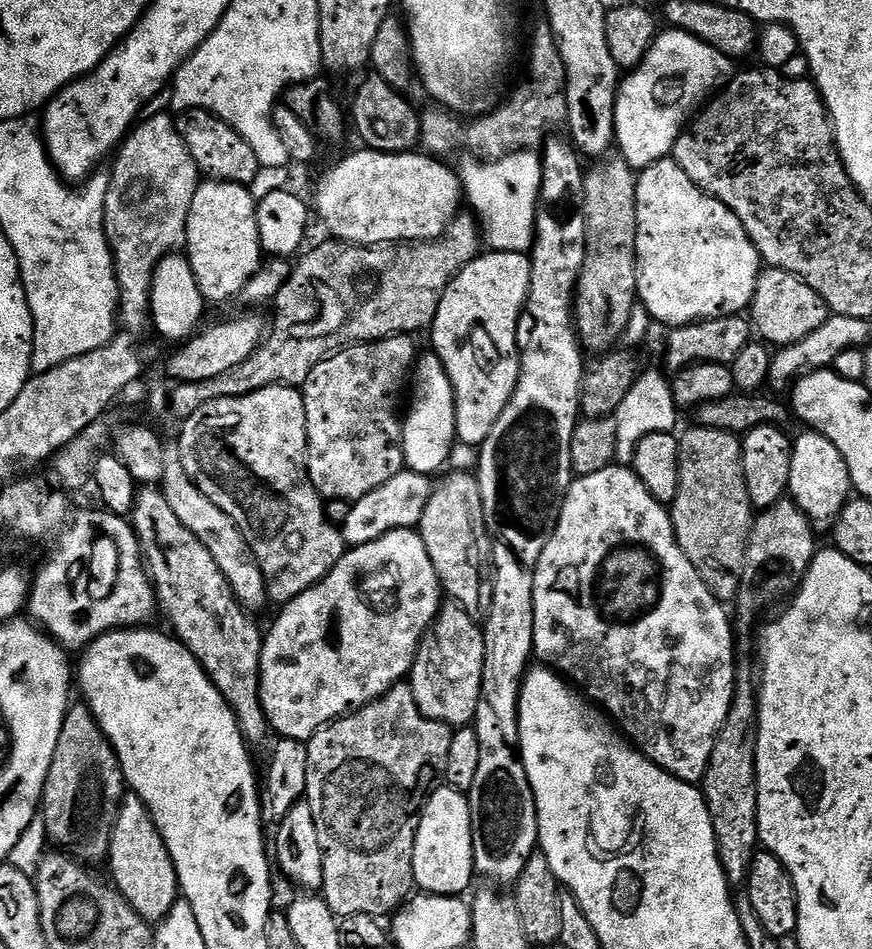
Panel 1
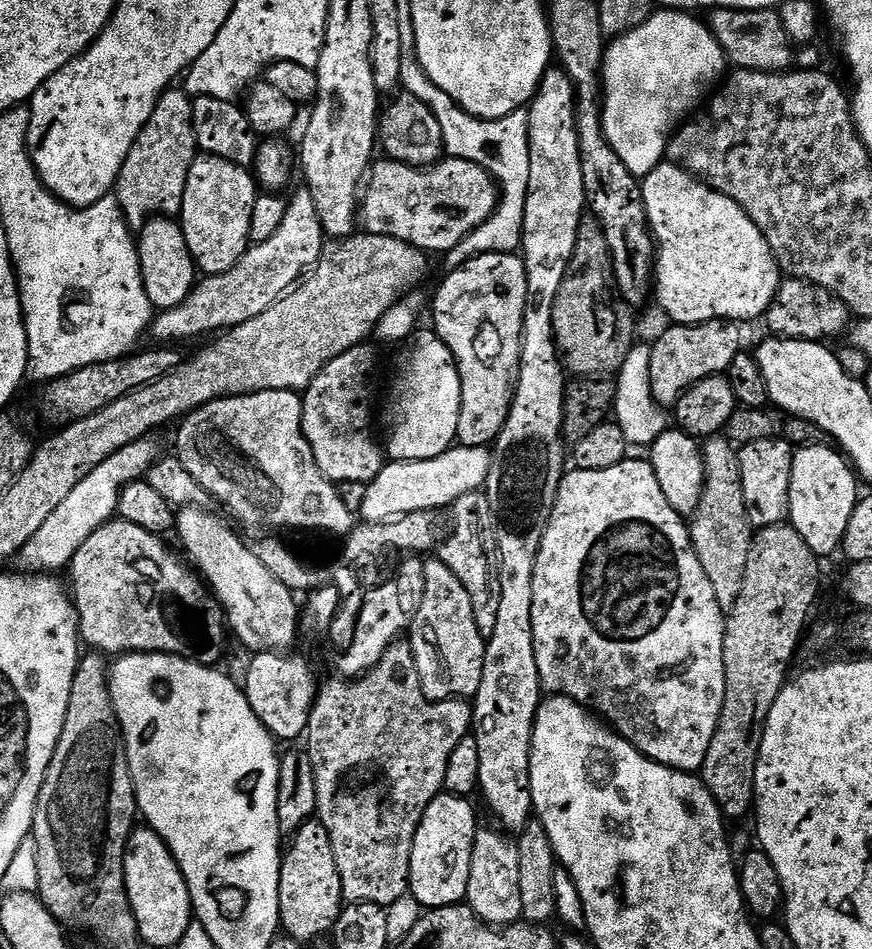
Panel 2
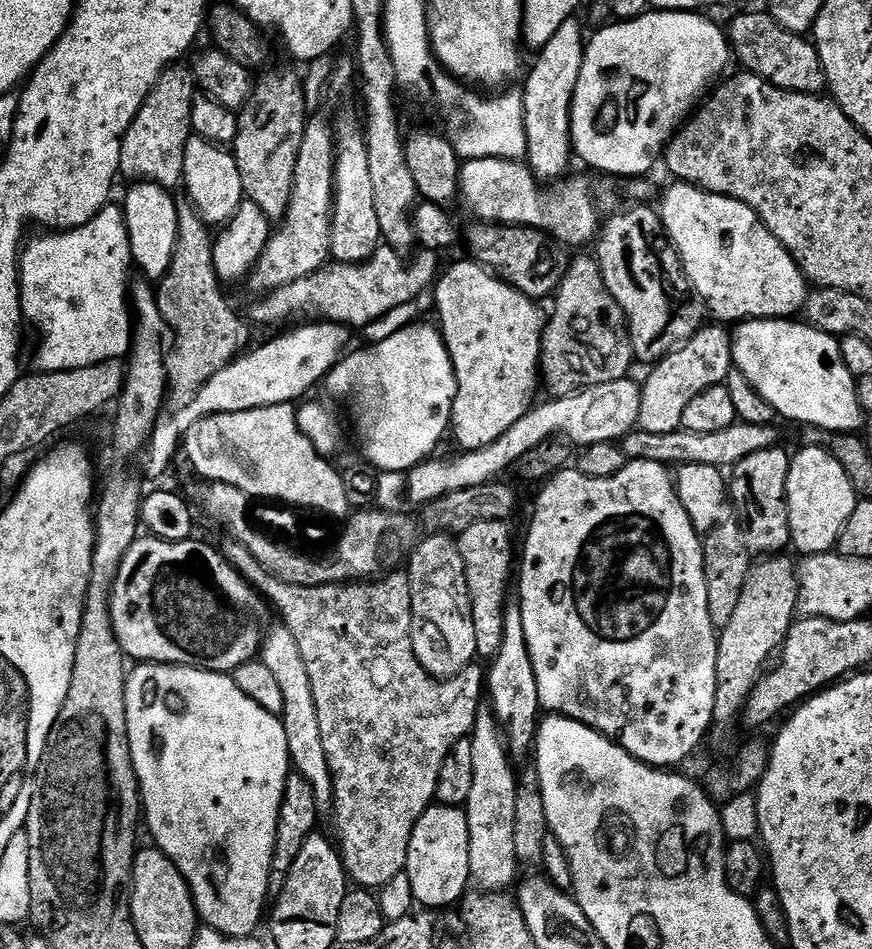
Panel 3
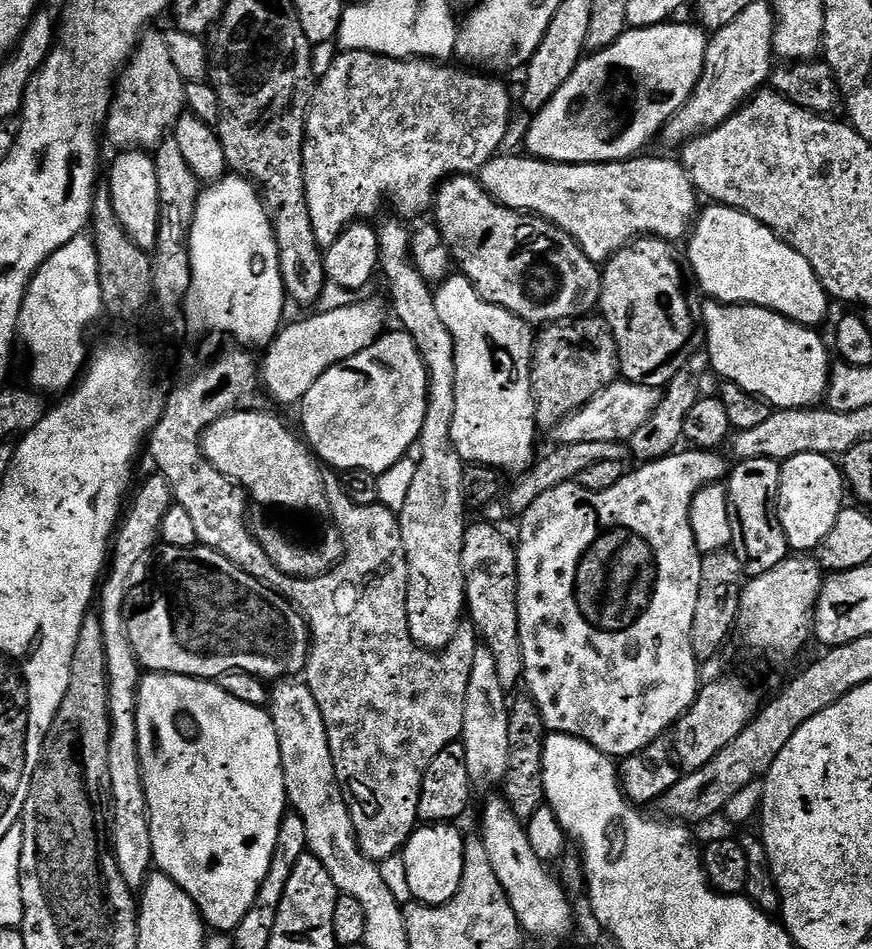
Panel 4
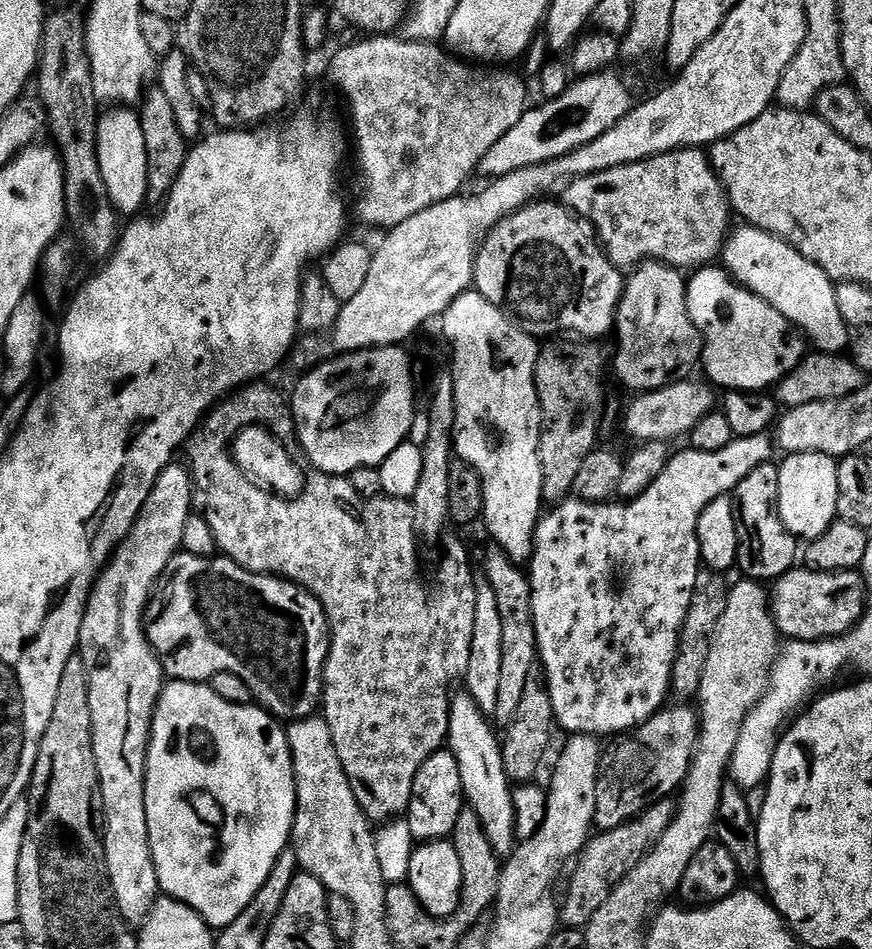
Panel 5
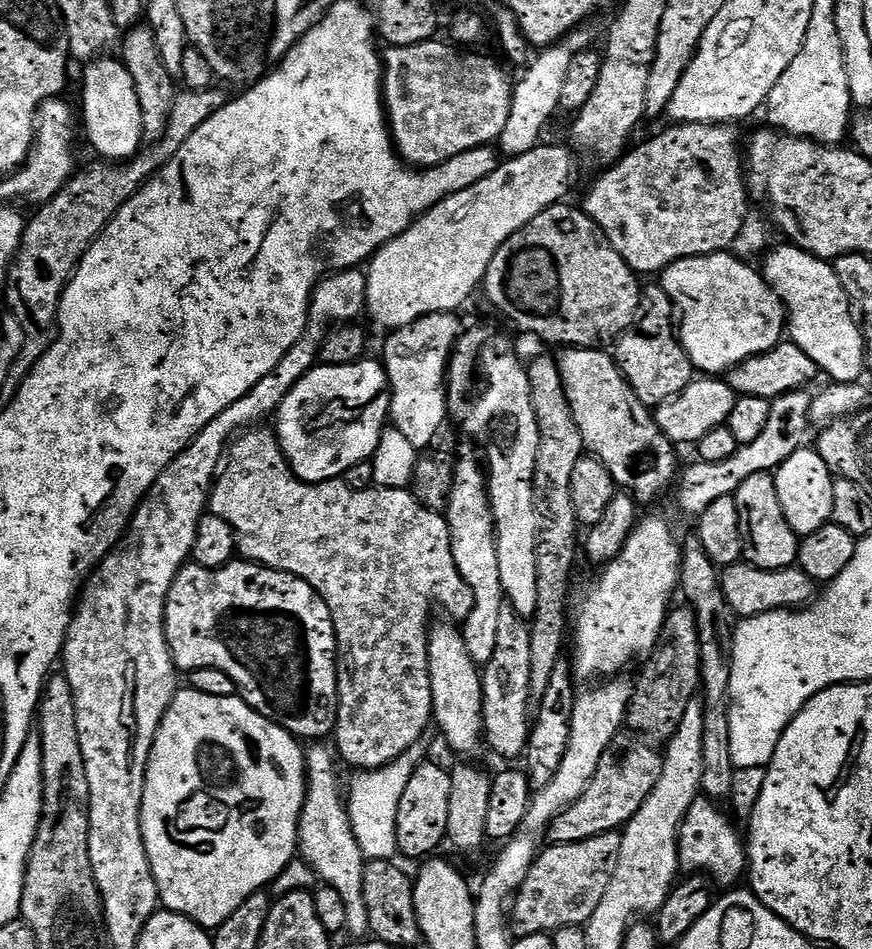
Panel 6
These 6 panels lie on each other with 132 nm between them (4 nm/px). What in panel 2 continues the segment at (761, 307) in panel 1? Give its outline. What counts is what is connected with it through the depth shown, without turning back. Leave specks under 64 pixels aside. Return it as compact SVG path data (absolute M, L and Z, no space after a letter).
M788 278L776 291L774 302L768 308L766 321L773 337L782 340L815 340L832 342L835 336L843 337L850 327L848 308L833 292L808 280Z

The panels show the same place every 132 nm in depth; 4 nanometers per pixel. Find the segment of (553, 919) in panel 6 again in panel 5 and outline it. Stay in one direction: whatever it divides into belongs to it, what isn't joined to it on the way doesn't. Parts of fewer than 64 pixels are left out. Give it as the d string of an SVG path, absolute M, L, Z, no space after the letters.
M675 799L657 800L641 816L636 816L609 832L597 831L589 839L580 851L578 863L571 869L566 880L566 887L562 892L560 922L563 927L583 929L590 922L590 918L594 918L594 914L598 914L602 902L606 902L606 898L610 898L616 883L627 872L634 870L634 866L638 866L638 862L642 862L644 855L658 842L658 838L662 838L662 834L666 834L670 822L676 816L677 807Z

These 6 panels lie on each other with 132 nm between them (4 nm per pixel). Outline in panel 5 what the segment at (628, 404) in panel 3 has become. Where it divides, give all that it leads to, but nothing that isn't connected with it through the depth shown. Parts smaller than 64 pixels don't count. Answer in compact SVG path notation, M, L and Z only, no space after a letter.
M691 379L679 380L653 392L642 392L624 412L624 428L636 442L660 440L672 442L675 436L687 437L692 428L710 411L717 407L718 400L712 397L713 389L707 383L692 384Z

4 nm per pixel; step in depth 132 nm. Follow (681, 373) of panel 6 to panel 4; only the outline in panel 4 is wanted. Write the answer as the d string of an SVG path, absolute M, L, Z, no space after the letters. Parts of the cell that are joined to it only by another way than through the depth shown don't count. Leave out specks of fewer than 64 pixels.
M641 236L614 253L602 268L598 308L614 334L620 363L619 375L629 384L664 390L671 380L686 368L691 356L701 351L706 344L705 329L698 319L697 309L696 312L692 309L688 292L684 289L685 269L682 267L681 257L679 260L672 248L675 247L661 236Z

